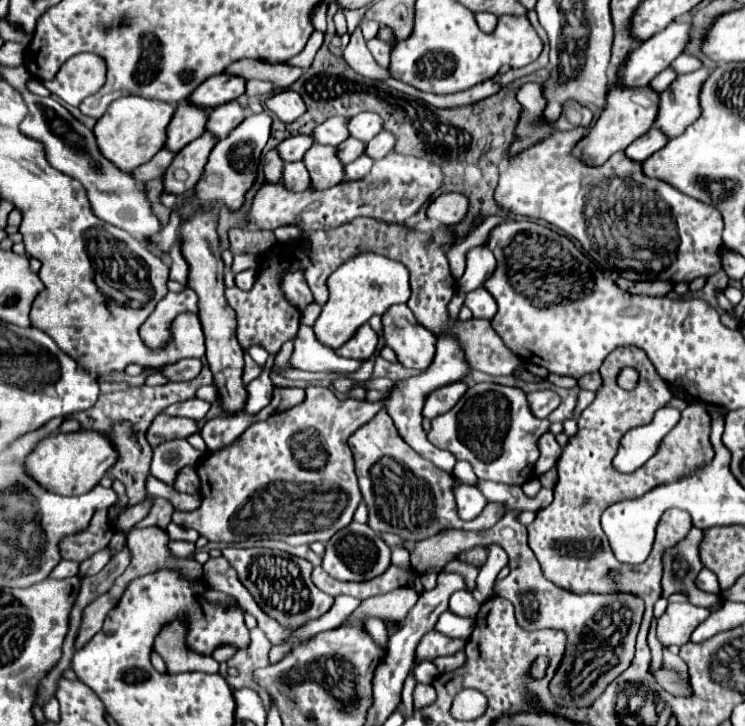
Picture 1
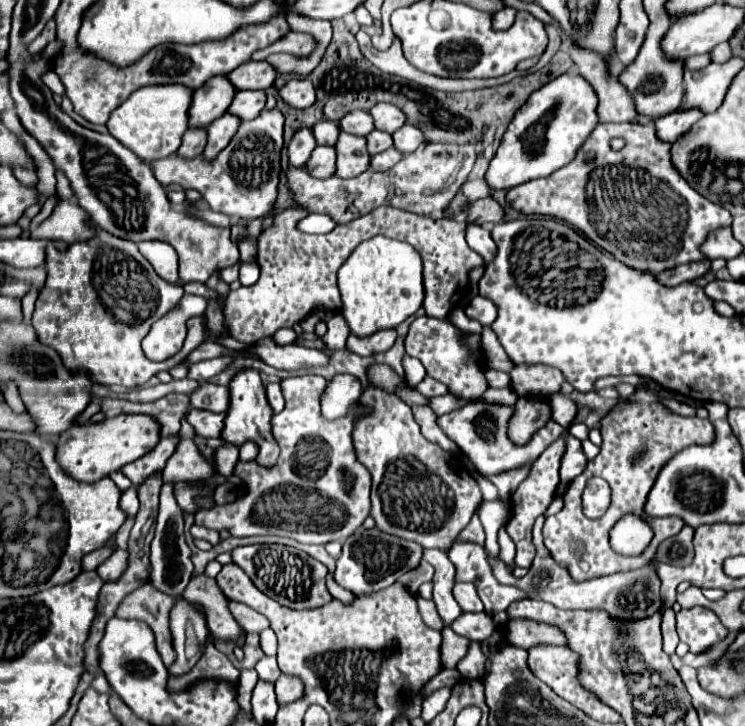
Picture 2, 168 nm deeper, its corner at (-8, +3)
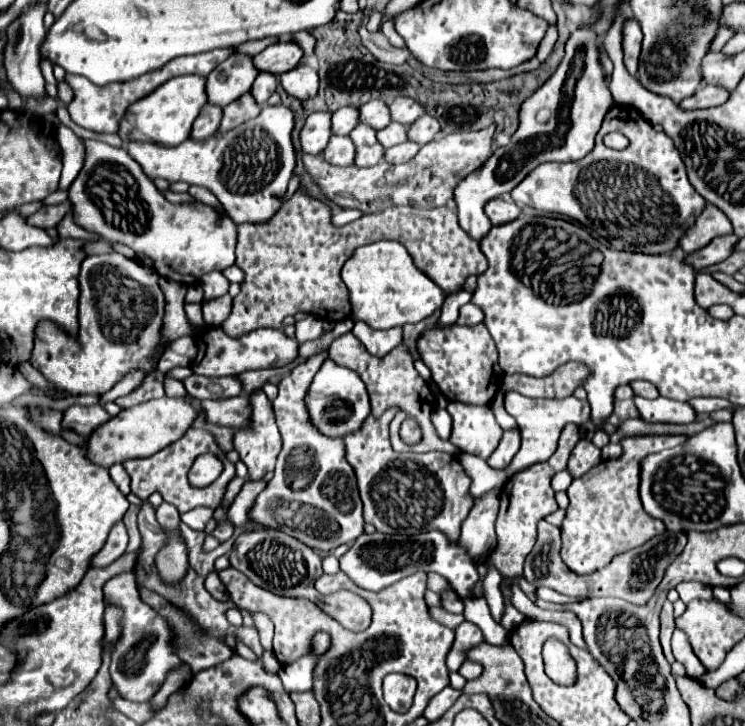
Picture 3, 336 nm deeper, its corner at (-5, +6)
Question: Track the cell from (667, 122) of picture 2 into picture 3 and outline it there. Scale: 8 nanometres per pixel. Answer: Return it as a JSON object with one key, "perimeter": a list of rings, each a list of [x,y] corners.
{"perimeter":[[[699,87],[695,91],[695,95],[683,99],[679,103],[681,109],[685,111],[693,111],[693,109],[709,109],[709,107],[715,107],[715,105],[721,105],[725,103],[729,97],[727,91],[723,91],[721,87]]]}

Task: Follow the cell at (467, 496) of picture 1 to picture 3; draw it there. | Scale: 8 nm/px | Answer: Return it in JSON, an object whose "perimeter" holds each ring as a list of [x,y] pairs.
{"perimeter":[[[487,565],[487,573],[483,575],[483,593],[495,621],[499,621],[503,615],[503,597],[499,591],[499,583],[501,583],[501,573],[495,571],[495,567]]]}

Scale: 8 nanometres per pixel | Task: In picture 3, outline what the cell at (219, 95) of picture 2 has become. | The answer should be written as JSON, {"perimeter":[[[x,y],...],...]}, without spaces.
{"perimeter":[[[237,51],[217,65],[209,75],[207,75],[207,103],[209,105],[219,105],[225,107],[239,99],[241,95],[249,93],[255,77],[259,73],[255,71],[251,57],[249,55],[239,55]]]}

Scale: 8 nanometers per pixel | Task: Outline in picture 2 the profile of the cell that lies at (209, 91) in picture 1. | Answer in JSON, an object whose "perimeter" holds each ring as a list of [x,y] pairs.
{"perimeter":[[[250,60],[228,74],[228,78],[238,90],[266,90],[274,84],[276,76],[278,76],[276,68],[266,60],[264,62]]]}

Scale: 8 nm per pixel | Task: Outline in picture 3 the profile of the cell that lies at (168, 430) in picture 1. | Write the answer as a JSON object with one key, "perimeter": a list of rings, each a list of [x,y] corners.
{"perimeter":[[[237,395],[221,401],[201,401],[201,411],[211,425],[241,427],[249,423],[247,395]]]}

